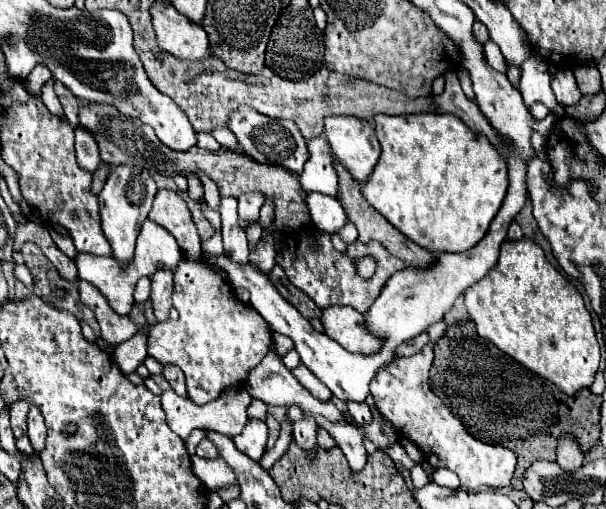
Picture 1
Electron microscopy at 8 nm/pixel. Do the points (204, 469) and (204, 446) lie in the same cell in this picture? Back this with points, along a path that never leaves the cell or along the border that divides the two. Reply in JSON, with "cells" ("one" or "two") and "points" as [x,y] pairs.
{"cells":"two","points":[[196,454],[196,456],[205,459],[216,459],[219,457]]}

